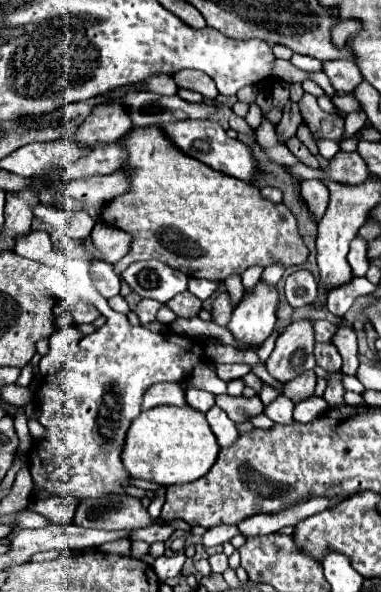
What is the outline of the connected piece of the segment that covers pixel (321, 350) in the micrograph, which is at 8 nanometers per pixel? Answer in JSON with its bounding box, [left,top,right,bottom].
[315,343,341,373]

